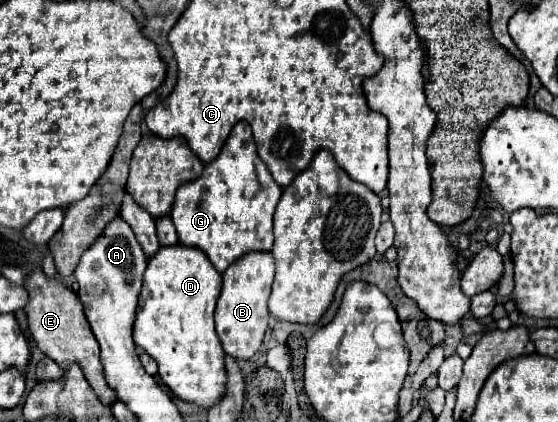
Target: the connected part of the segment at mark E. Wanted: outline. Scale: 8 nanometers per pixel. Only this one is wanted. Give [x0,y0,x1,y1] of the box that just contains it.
[24,268,116,406]

